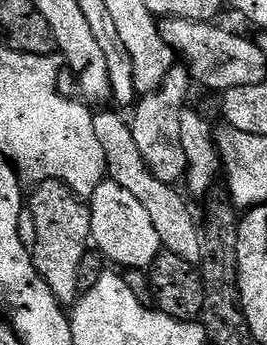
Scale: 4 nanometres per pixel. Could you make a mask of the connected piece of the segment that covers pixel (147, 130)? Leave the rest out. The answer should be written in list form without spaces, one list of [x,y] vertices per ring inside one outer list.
[[[176,65],[164,77],[164,81],[151,94],[141,96],[133,110],[134,119],[129,120],[132,138],[136,145],[140,145],[140,154],[144,156],[144,165],[160,181],[171,185],[178,185],[186,178],[188,157],[184,153],[184,144],[180,142],[180,117],[187,110],[186,98],[192,88],[191,75],[187,68]]]

